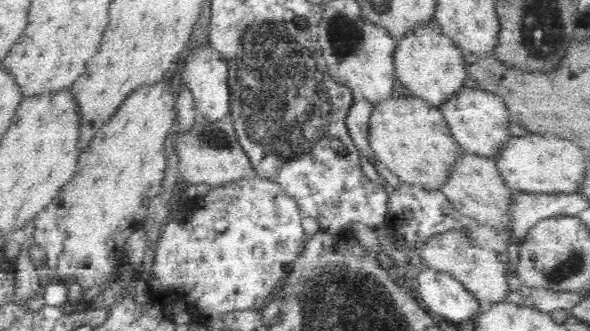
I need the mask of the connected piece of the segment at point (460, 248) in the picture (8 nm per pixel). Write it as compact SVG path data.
M462 229L433 234L410 249L421 258L425 267L449 273L485 306L504 300L511 291L507 283L508 266L504 256L488 248L474 248L468 233Z

